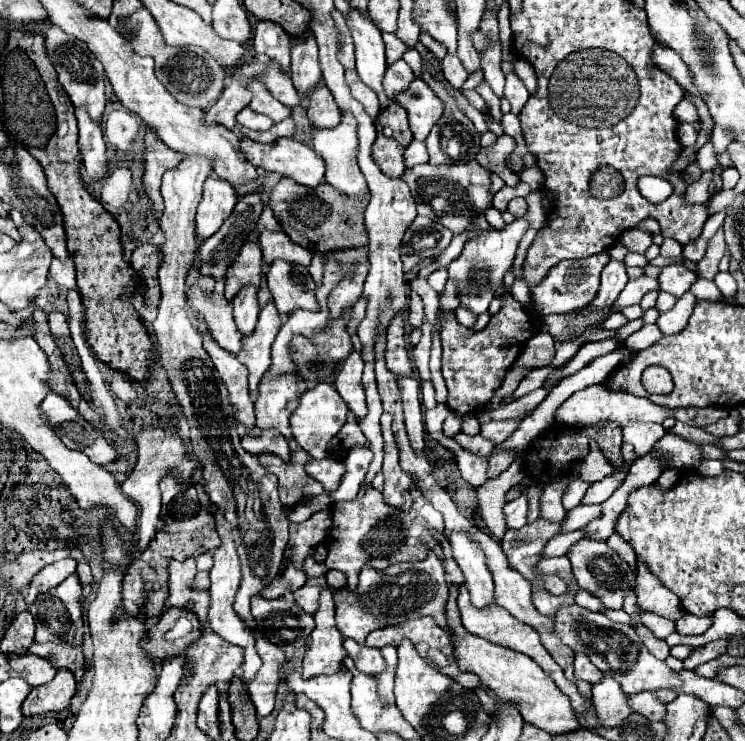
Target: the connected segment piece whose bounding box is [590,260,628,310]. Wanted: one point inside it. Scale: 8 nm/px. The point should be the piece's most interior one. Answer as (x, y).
(614, 278)

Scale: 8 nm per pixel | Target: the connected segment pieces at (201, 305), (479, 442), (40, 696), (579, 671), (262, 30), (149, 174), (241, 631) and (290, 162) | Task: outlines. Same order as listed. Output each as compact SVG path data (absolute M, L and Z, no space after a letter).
M190 288L188 292L188 310L192 314L202 314L210 328L210 334L224 350L238 354L242 350L242 334L238 332L230 308L230 300L224 298L224 292L218 290L212 296L204 296L198 288Z
M458 432L456 436L452 436L464 450L476 454L476 456L488 456L492 452L492 442L488 442L486 438L482 438L480 434L478 436L466 436L462 432Z
M58 670L54 680L32 688L22 704L24 716L38 716L46 712L62 712L70 708L70 700L76 694L76 680L70 670Z
M576 654L574 676L578 676L578 680L586 680L588 684L598 684L598 680L602 680L604 674L588 660L586 654Z
M268 20L258 22L252 38L254 50L276 60L284 72L288 72L290 68L290 40L292 36L284 28L278 28L278 24Z
M146 130L146 172L144 172L144 182L146 182L146 190L150 194L150 200L154 204L154 216L156 220L160 220L162 214L162 196L160 196L160 182L162 182L162 174L170 168L176 168L182 160L182 156L170 148L166 148L166 144L162 144L162 140L158 140L158 134L154 130Z
M222 512L216 514L216 528L218 528L218 534L222 538L222 544L214 550L214 566L210 570L210 580L212 580L212 586L210 586L210 596L212 596L212 606L210 606L210 612L208 612L208 620L210 620L210 628L222 636L226 642L234 644L234 646L240 646L244 650L244 662L242 662L242 678L244 682L250 682L262 660L254 648L254 630L234 612L234 592L238 592L238 584L242 580L242 572L240 572L240 560L238 560L238 554L236 554L236 546L234 546L234 540L230 536L230 528L222 516Z
M242 138L240 150L256 168L294 178L302 186L314 188L324 182L324 162L310 146L294 138L282 138L272 144L260 144L250 138Z

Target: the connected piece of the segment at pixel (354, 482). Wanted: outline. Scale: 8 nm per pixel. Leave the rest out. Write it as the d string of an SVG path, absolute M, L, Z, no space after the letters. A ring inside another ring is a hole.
M356 446L354 450L348 452L348 458L344 460L346 464L346 474L342 478L342 484L336 492L332 492L332 498L338 502L338 500L354 500L362 482L364 482L364 476L368 472L368 466L370 466L370 460L372 460L372 452L364 446Z

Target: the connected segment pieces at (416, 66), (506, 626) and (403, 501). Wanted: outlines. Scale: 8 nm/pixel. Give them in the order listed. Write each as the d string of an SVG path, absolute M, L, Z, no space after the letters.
M406 50L404 60L406 60L406 62L408 62L408 66L412 68L414 76L416 76L416 78L422 78L422 60L420 60L418 50Z
M466 586L460 588L460 594L458 594L458 608L460 608L460 614L462 614L462 624L464 624L464 628L466 628L470 634L476 634L476 636L480 636L480 638L484 638L484 640L488 640L488 642L492 642L492 644L498 644L498 646L510 648L510 650L514 650L514 652L520 652L520 654L530 656L530 658L554 680L554 684L560 688L560 692L570 698L570 704L572 704L574 712L576 712L578 716L580 716L582 712L586 712L586 696L582 696L582 694L578 692L578 686L576 686L574 682L570 682L570 680L564 676L562 668L554 662L554 658L552 658L552 656L546 652L546 648L540 644L540 638L538 638L538 634L534 632L534 628L530 628L528 624L522 624L522 622L514 620L514 616L510 616L504 608L498 608L498 606L496 606L496 608L490 606L490 608L476 610L476 608L470 604L470 600L468 600L468 588L466 588Z
M384 412L382 414L382 436L384 436L384 466L382 466L384 490L382 494L384 494L386 504L402 512L408 512L412 506L412 496L410 496L412 480L410 476L406 476L406 472L398 464L398 448L396 448L396 440L390 430L390 424L392 424L392 416Z

